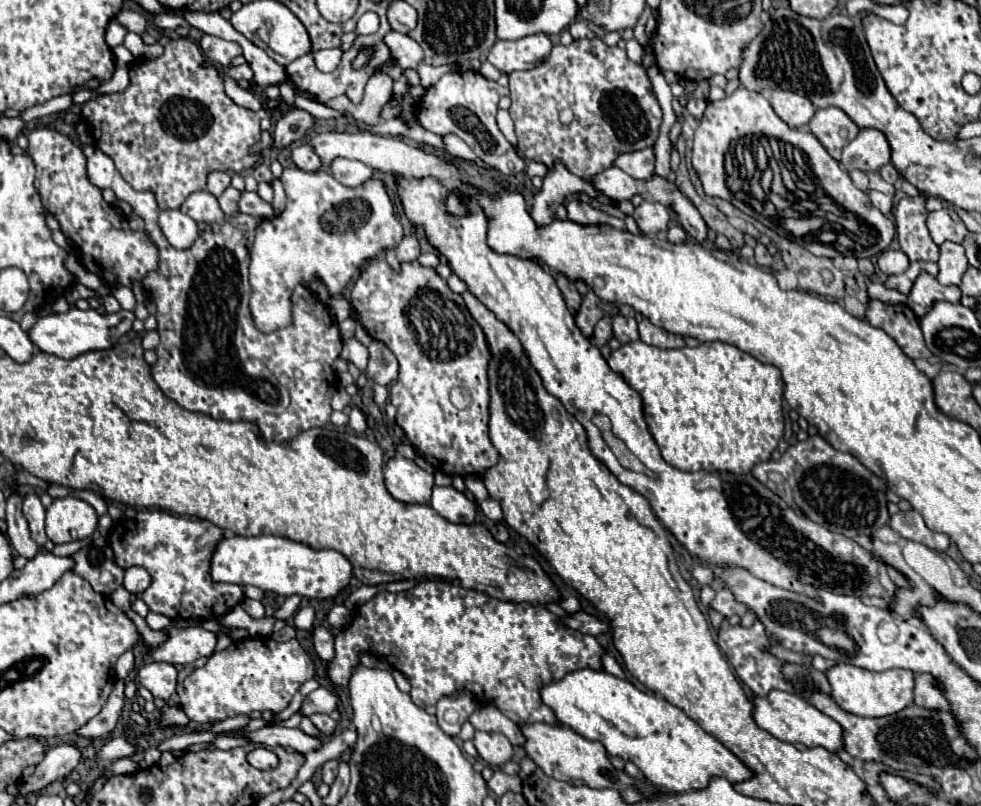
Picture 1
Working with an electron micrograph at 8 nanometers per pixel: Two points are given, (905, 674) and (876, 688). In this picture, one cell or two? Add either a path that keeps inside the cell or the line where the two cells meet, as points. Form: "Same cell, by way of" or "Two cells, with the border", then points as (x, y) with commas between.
Same cell, by way of (893, 674)

